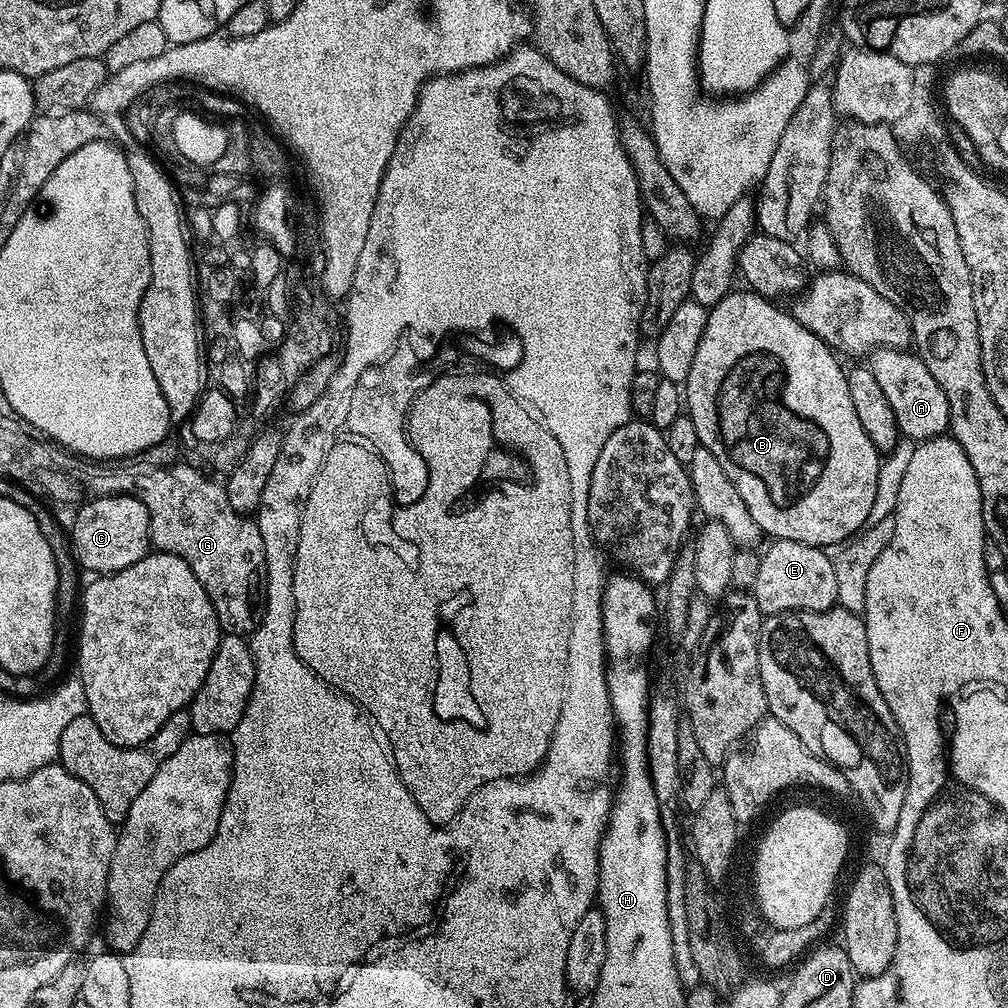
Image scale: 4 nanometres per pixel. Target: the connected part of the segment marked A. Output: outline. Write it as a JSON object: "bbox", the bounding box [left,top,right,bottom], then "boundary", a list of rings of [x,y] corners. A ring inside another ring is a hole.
{"bbox":[866,348,950,442],"boundary":[[[878,348],[867,353],[866,366],[870,374],[874,374],[878,386],[882,386],[890,402],[890,410],[894,410],[901,437],[919,442],[933,440],[935,436],[945,435],[949,431],[950,406],[946,402],[946,394],[942,386],[934,382],[934,374],[926,370],[926,362],[922,362],[915,351]]]}

